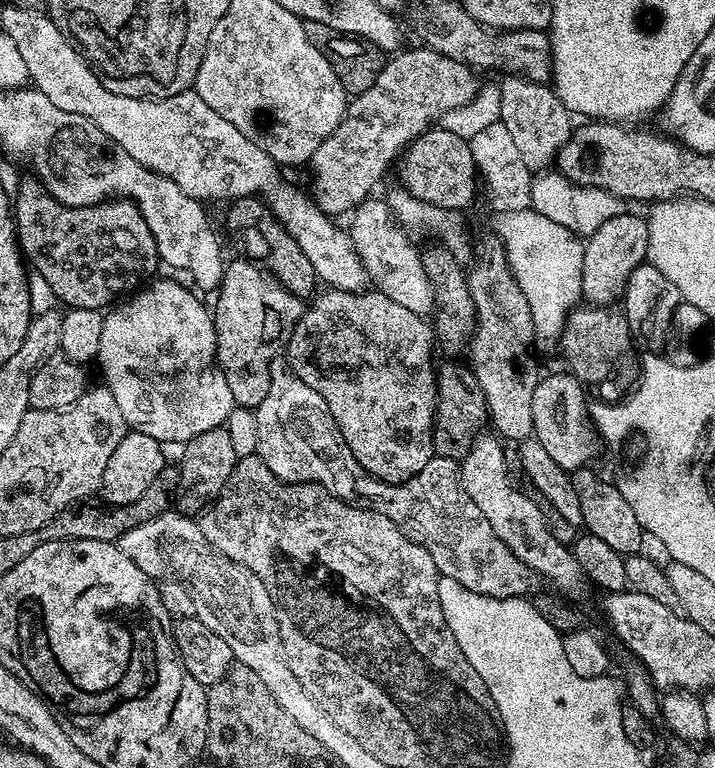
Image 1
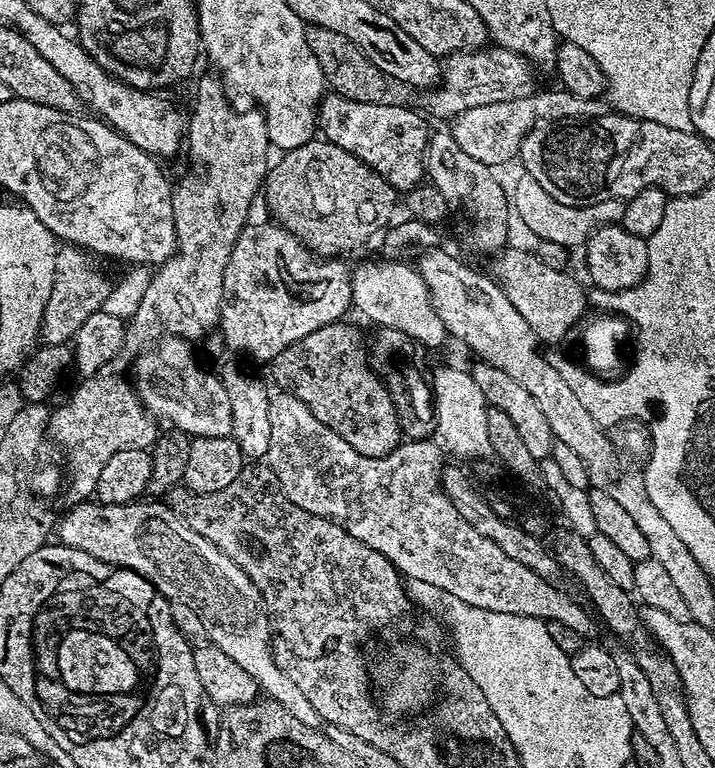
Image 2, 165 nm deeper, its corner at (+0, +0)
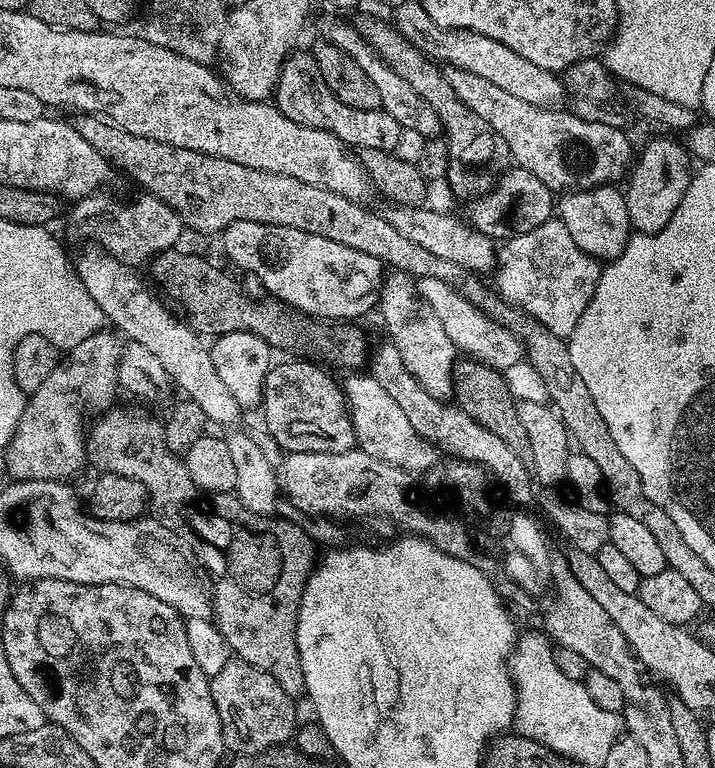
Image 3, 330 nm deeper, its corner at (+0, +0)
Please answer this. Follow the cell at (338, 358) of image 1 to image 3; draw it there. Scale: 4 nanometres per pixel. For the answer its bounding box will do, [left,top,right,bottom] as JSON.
[262,358,357,453]

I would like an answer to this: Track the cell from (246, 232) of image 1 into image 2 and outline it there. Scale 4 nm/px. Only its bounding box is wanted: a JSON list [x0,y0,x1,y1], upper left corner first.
[262,138,396,258]

